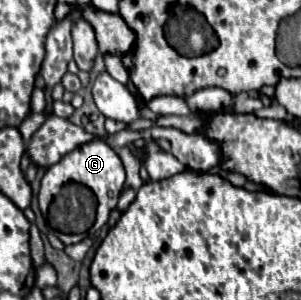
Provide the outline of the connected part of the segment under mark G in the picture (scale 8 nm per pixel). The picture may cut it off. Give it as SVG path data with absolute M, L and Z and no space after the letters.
M92 140L92 142L86 142L86 144L80 144L80 148L74 148L72 152L68 152L66 156L62 156L60 162L56 162L54 166L50 166L42 178L42 186L40 186L40 194L38 194L38 200L40 200L40 210L42 214L48 212L48 206L50 206L50 200L52 196L56 196L60 192L60 188L66 184L66 180L72 180L72 182L78 182L78 184L84 184L88 186L94 194L98 194L98 222L96 222L96 228L102 228L108 220L108 214L112 210L116 210L116 204L118 204L118 198L124 190L124 180L126 180L126 174L124 174L124 166L118 158L118 154L104 142L104 140Z

